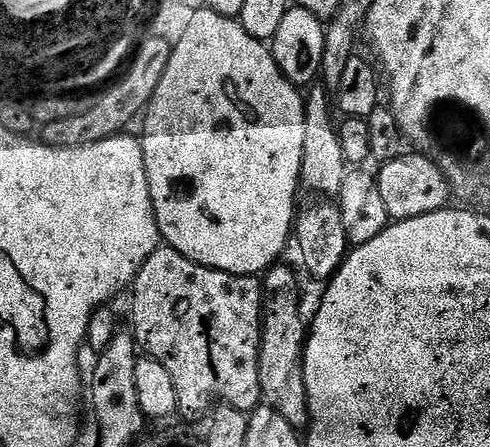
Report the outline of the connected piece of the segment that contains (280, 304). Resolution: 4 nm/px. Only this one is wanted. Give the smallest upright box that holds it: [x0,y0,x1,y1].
[259,266,311,429]

